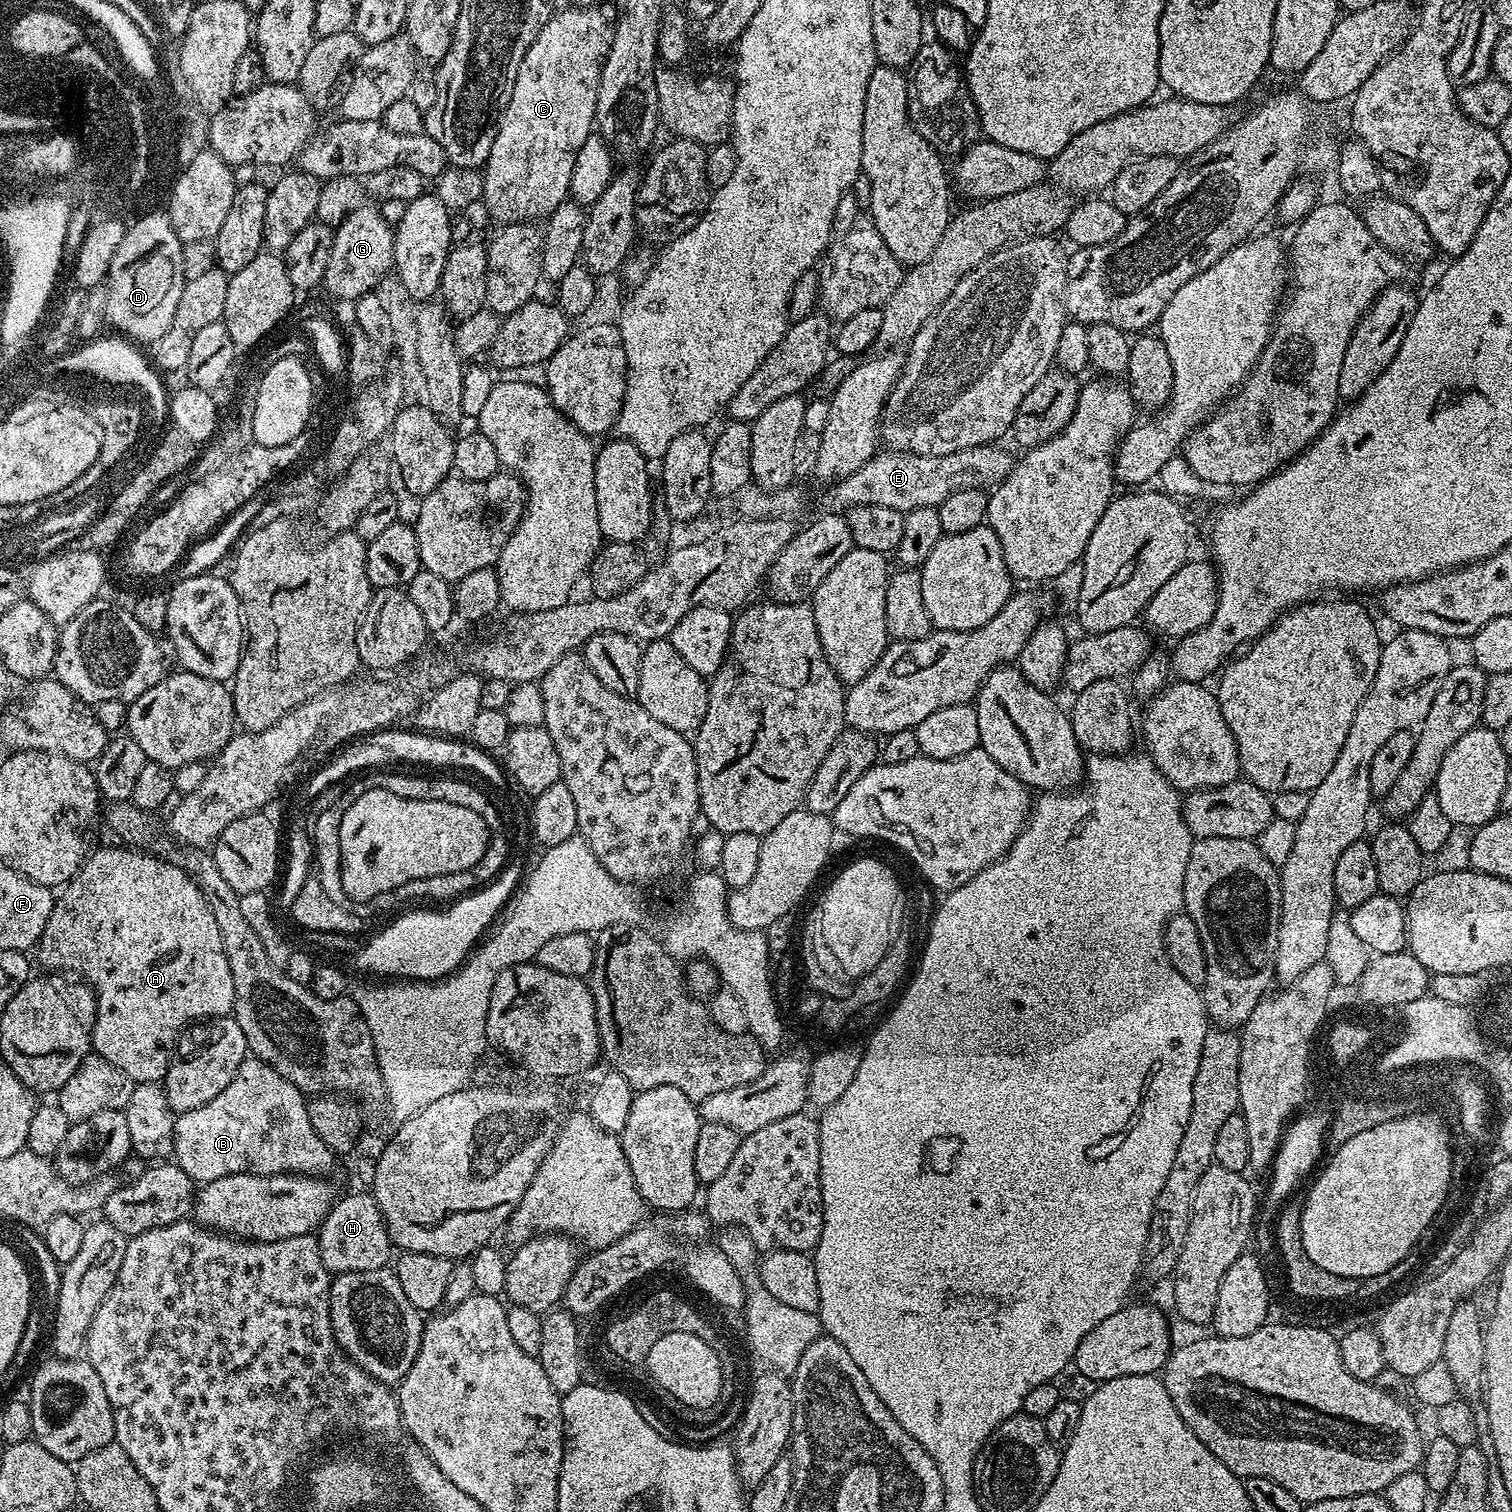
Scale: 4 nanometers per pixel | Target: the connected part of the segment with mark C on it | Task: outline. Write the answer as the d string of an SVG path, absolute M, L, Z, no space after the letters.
M569 6L569 8L563 8L561 7L553 12L546 22L546 26L542 26L538 38L534 38L530 50L526 50L526 54L522 58L522 66L518 66L518 78L514 82L514 90L510 94L510 102L504 107L504 113L500 115L500 120L496 123L494 146L490 146L488 160L484 163L482 169L484 174L483 200L489 208L491 219L500 226L532 222L537 219L535 216L546 218L564 200L569 199L570 170L574 170L574 158L582 147L582 142L586 142L586 138L593 135L594 132L594 125L596 123L596 91L598 90L598 82L602 74L602 66L606 62L606 54L610 50L610 42L612 41L614 31L614 12L611 12L608 8L599 8L599 6L590 8Z

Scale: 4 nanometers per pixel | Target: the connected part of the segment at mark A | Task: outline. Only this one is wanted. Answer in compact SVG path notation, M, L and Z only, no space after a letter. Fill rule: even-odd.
M128 846L116 847L120 848L97 847L84 861L76 877L55 897L50 910L50 922L46 922L46 930L42 930L38 953L40 952L42 967L69 968L72 972L81 972L88 979L88 984L96 995L96 1025L90 1028L91 1051L106 1058L106 1062L118 1066L118 1070L122 1070L135 1083L154 1084L163 1081L166 1070L174 1059L178 1037L189 1025L205 1018L231 1013L234 1002L234 978L230 978L230 962L226 962L226 950L222 950L222 934L218 934L218 922L214 922L214 914L210 914L210 906L195 882L181 868L169 864L167 859L160 857L159 860L156 856L147 856L144 853L147 851L133 850Z

